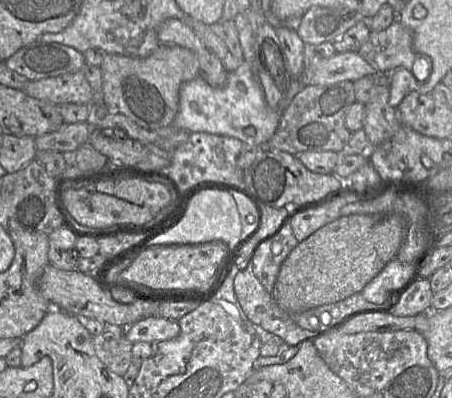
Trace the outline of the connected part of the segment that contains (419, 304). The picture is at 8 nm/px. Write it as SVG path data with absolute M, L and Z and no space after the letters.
M420 277L391 309L394 316L405 317L425 313L430 310L433 297L430 280Z

